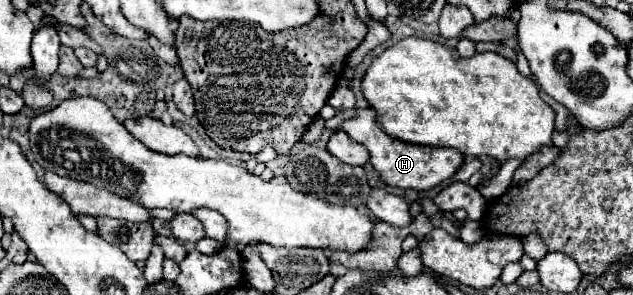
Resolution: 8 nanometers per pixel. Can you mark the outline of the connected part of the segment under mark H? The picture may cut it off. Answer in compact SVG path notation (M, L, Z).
M364 108L358 110L358 114L354 118L350 118L348 122L342 124L342 130L356 142L362 142L366 146L366 150L370 152L370 164L378 170L380 178L390 184L390 186L398 186L398 188L412 188L412 190L430 190L436 184L448 180L464 162L464 156L454 150L454 148L430 148L430 146L416 146L416 144L408 144L402 140L396 140L392 136L388 136L380 124L378 124L378 116L374 114L374 108Z

